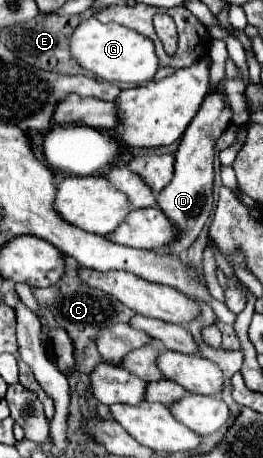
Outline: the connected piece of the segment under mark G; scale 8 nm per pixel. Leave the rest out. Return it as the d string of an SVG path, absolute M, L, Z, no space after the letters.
M94 16L82 22L70 36L72 58L94 76L106 82L130 82L144 84L150 82L158 70L158 56L154 52L152 40L124 28L120 24L102 24Z

